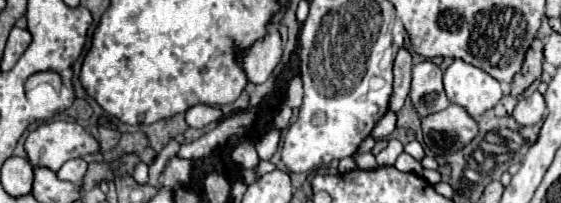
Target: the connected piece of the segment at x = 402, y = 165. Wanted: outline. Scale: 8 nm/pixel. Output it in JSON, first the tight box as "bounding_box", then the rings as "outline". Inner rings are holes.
{"bounding_box":[394,154,422,174],"outline":[[[400,154],[398,156],[398,160],[396,160],[396,164],[394,164],[400,172],[414,172],[414,174],[420,174],[422,172],[422,166],[420,166],[420,162],[418,160],[414,160],[410,154]]]}

